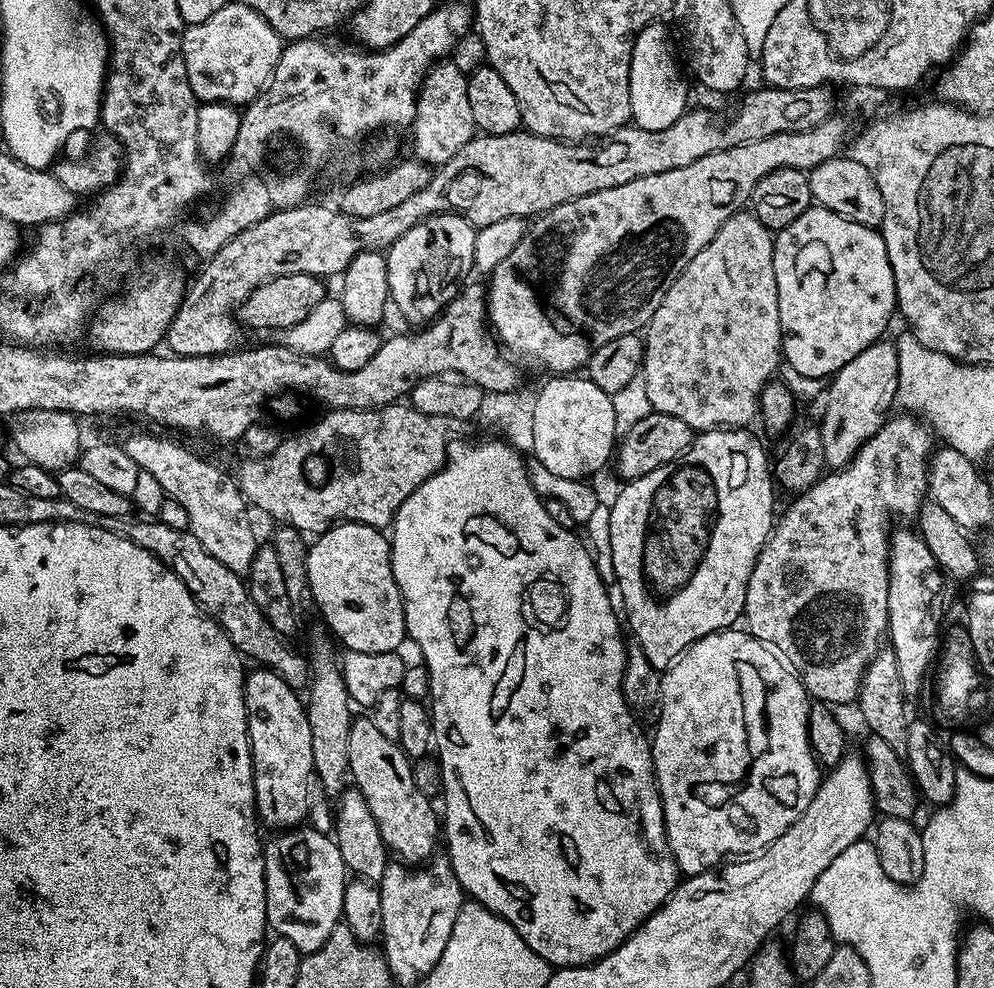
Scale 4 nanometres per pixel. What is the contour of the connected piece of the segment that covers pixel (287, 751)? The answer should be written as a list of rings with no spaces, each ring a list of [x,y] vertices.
[[[260,666],[244,678],[244,705],[248,711],[248,745],[252,748],[252,781],[256,814],[261,825],[287,830],[303,825],[308,815],[308,785],[313,779],[310,722],[303,699],[277,672]]]

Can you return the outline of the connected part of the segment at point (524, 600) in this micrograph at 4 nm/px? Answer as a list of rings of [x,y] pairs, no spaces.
[[[459,438],[453,439],[449,443],[448,456],[444,461],[443,468],[439,472],[435,472],[430,478],[426,478],[426,482],[422,482],[422,486],[418,486],[418,490],[414,490],[414,494],[410,494],[410,498],[406,498],[406,502],[402,502],[402,506],[396,511],[396,519],[390,525],[392,573],[396,579],[396,584],[400,587],[400,597],[404,603],[404,631],[407,639],[409,641],[413,640],[420,647],[420,652],[424,655],[422,663],[428,669],[428,677],[430,678],[428,694],[430,697],[432,739],[434,741],[435,759],[440,761],[442,801],[444,800],[444,812],[442,808],[442,840],[443,843],[448,843],[446,855],[452,864],[454,874],[464,888],[465,893],[475,903],[481,904],[484,908],[489,908],[494,914],[498,914],[506,922],[510,922],[510,926],[514,926],[514,930],[518,930],[522,942],[526,942],[526,946],[530,946],[530,950],[534,950],[534,954],[541,956],[545,962],[552,965],[553,969],[582,968],[586,964],[596,963],[603,956],[609,956],[636,927],[642,922],[646,922],[646,918],[650,918],[650,914],[657,912],[668,900],[668,897],[672,895],[677,884],[680,883],[682,873],[680,867],[676,864],[676,859],[672,856],[672,851],[666,838],[664,811],[660,801],[660,791],[656,785],[656,775],[652,765],[652,746],[649,737],[646,735],[640,721],[628,709],[628,704],[625,702],[624,695],[620,689],[622,674],[626,666],[626,639],[624,640],[623,634],[620,633],[620,624],[622,628],[621,617],[618,612],[618,617],[616,617],[616,612],[612,609],[612,600],[608,597],[609,585],[605,584],[603,578],[599,576],[596,561],[589,545],[579,536],[580,541],[570,529],[563,528],[548,513],[547,507],[549,508],[549,505],[537,494],[532,483],[528,481],[528,472],[521,453],[517,452],[508,443],[505,443],[503,439],[484,440],[481,444],[467,444],[466,441],[459,440]]]

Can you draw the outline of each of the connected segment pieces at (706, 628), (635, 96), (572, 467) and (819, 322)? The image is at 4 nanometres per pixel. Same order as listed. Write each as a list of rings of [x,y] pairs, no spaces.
[[[712,428],[708,432],[701,432],[699,435],[693,439],[692,445],[689,446],[687,452],[684,453],[683,457],[674,462],[666,462],[662,466],[658,466],[658,470],[650,470],[650,474],[646,474],[642,478],[637,480],[627,481],[623,485],[624,489],[616,496],[616,501],[611,501],[610,507],[612,513],[610,514],[610,551],[613,555],[613,570],[616,575],[615,587],[620,587],[620,596],[624,599],[624,612],[623,615],[626,617],[626,624],[632,627],[632,632],[634,635],[635,643],[642,646],[642,651],[645,652],[646,658],[650,658],[650,666],[654,666],[658,670],[664,670],[671,665],[672,661],[676,659],[677,656],[682,655],[689,646],[695,641],[700,640],[704,636],[709,636],[715,632],[722,632],[733,627],[732,624],[735,620],[739,621],[744,614],[744,603],[746,602],[746,586],[748,585],[748,579],[750,574],[754,570],[754,562],[758,558],[758,554],[762,550],[764,543],[768,541],[768,536],[772,532],[772,526],[774,523],[774,512],[772,516],[772,488],[774,489],[774,474],[770,469],[770,456],[764,453],[764,448],[755,440],[754,437],[748,433],[748,430],[744,428]]]
[[[664,22],[648,24],[636,36],[630,62],[631,123],[642,130],[666,130],[666,126],[674,126],[674,122],[678,122],[678,118],[689,107],[688,84],[683,75],[685,73],[674,47],[673,33],[672,36],[668,33]]]
[[[562,374],[548,379],[550,380],[539,389],[536,408],[534,409],[533,457],[540,464],[546,466],[546,470],[550,470],[552,474],[561,475],[562,478],[574,478],[575,480],[587,479],[588,474],[604,467],[607,461],[609,463],[614,454],[618,433],[614,422],[611,393],[599,389],[586,376],[578,374]]]
[[[813,206],[802,214],[798,214],[798,218],[794,218],[794,222],[790,222],[790,226],[781,228],[775,233],[772,249],[774,250],[774,278],[778,282],[780,346],[784,364],[794,366],[794,370],[798,370],[798,374],[802,374],[806,378],[823,381],[825,378],[835,376],[838,370],[842,370],[842,366],[846,366],[846,362],[850,362],[850,358],[858,358],[858,354],[862,354],[862,350],[866,350],[866,346],[870,346],[887,333],[884,331],[887,330],[888,323],[892,320],[892,312],[894,316],[897,311],[896,287],[894,286],[894,270],[890,270],[890,258],[886,254],[886,242],[877,229],[867,228],[858,222],[850,222],[830,210]]]

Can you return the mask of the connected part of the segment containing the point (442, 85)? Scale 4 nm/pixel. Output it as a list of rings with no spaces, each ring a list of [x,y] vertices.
[[[450,60],[439,61],[428,69],[416,98],[416,119],[410,125],[411,155],[415,159],[429,166],[445,164],[477,135],[474,113],[470,111],[470,102],[466,98],[467,85],[467,75]]]

